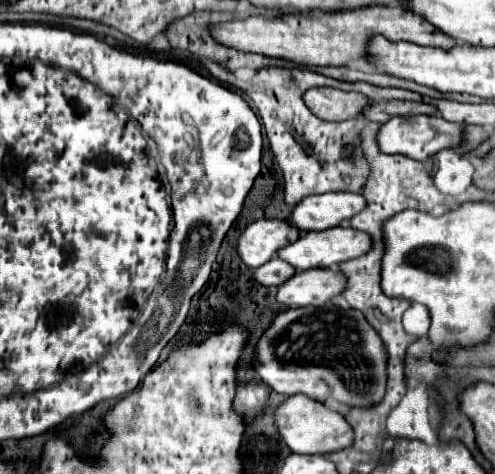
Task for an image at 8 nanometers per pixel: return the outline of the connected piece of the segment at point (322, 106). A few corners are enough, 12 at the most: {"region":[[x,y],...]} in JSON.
{"region":[[329,87],[305,91],[323,121],[359,117],[373,101]]}

